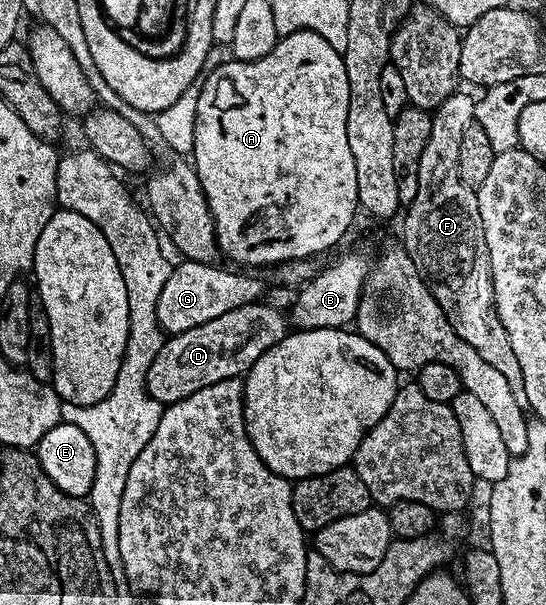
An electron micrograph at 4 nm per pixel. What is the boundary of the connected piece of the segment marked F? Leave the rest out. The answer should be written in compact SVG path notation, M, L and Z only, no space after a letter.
M455 92L432 111L432 132L424 144L424 152L420 152L420 172L416 196L405 207L406 219L402 222L402 238L400 244L412 256L412 264L420 272L426 287L436 296L436 304L444 312L448 324L464 340L464 344L472 344L484 364L492 364L508 380L508 388L512 388L512 396L516 396L516 404L528 407L528 396L524 392L524 376L520 372L520 360L516 360L516 352L512 352L512 340L508 340L508 332L504 332L504 324L500 324L500 316L494 307L494 285L492 284L492 268L488 256L488 244L484 240L484 228L480 220L478 195L471 187L462 183L458 174L460 164L460 136L464 136L464 128L475 121L473 94Z

